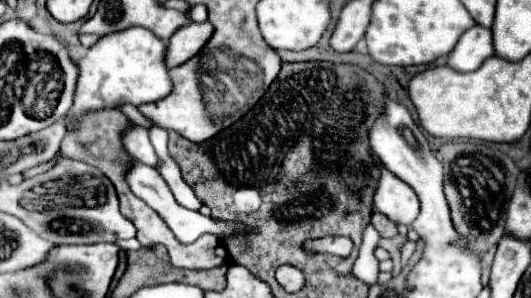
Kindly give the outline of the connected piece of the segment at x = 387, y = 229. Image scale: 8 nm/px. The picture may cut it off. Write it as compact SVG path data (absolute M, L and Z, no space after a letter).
M374 213L372 225L378 229L380 237L384 237L384 239L392 239L394 235L398 235L396 225L394 225L390 219L384 219L384 215L380 215L380 213Z

